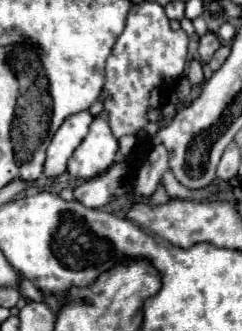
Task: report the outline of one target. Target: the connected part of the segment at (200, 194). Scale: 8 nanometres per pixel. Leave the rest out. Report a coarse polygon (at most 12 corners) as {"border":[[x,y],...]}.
{"border":[[170,169],[164,173],[164,185],[170,199],[204,199],[206,191],[188,191]]}

